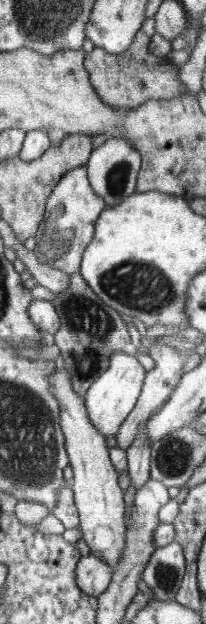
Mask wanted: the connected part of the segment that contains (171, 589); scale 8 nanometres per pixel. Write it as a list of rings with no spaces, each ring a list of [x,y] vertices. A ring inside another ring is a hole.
[[[173,540],[154,549],[140,578],[148,585],[156,600],[174,600],[184,578],[184,553],[180,543]]]

